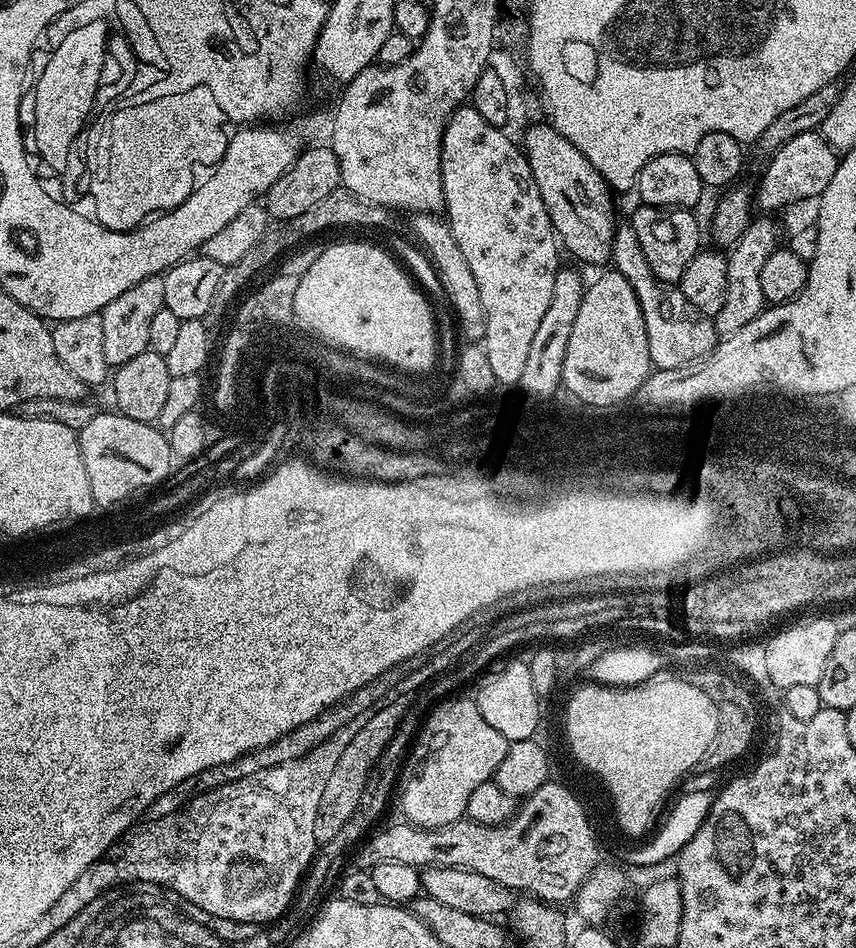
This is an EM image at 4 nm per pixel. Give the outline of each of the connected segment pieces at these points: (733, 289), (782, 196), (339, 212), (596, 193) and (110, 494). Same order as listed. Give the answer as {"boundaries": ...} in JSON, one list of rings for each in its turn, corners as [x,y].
{"boundaries":[[[[766,216],[753,219],[748,224],[747,230],[743,232],[742,238],[736,244],[731,245],[727,253],[726,301],[722,310],[714,317],[716,331],[719,335],[725,336],[740,330],[742,326],[746,326],[747,322],[752,322],[766,306],[761,282],[763,264],[780,244],[778,228],[770,220],[773,219]]],[[[819,131],[798,134],[798,138],[790,138],[780,149],[772,153],[764,173],[760,176],[760,185],[754,188],[754,204],[761,213],[774,214],[787,204],[796,204],[799,200],[815,201],[830,186],[830,178],[834,178],[834,170],[838,170],[840,156]]],[[[337,190],[326,198],[322,198],[322,202],[318,202],[318,206],[310,206],[310,210],[306,210],[306,214],[298,214],[298,218],[283,221],[279,226],[265,232],[264,237],[258,242],[258,246],[254,246],[254,250],[250,250],[250,254],[246,254],[246,258],[242,258],[242,262],[234,262],[225,267],[222,282],[218,286],[218,294],[214,294],[214,302],[203,318],[204,325],[209,330],[216,330],[216,327],[220,324],[220,319],[224,316],[224,311],[228,308],[228,303],[235,298],[236,291],[255,272],[262,271],[271,260],[273,262],[279,261],[282,254],[287,253],[293,246],[315,237],[312,236],[315,232],[324,232],[327,228],[348,228],[351,224],[384,224],[387,222],[388,216],[389,213],[377,204],[367,204],[364,200],[359,200],[350,191]]],[[[539,123],[532,124],[525,130],[522,151],[534,174],[534,182],[538,182],[538,194],[542,194],[542,202],[550,214],[550,222],[559,243],[565,253],[568,251],[570,255],[577,256],[584,264],[607,265],[612,258],[612,243],[618,227],[616,212],[612,209],[613,189],[602,178],[602,174],[598,174],[598,170],[594,170],[594,166],[586,158],[586,154],[582,154],[582,150],[578,150],[578,146],[574,146],[569,140],[562,138],[562,134],[558,134],[558,130],[554,130],[551,124]]],[[[97,411],[86,426],[79,430],[80,449],[82,450],[82,463],[86,465],[86,478],[90,478],[90,494],[94,494],[97,506],[103,504],[116,504],[143,488],[152,488],[155,484],[163,485],[165,480],[174,471],[174,457],[172,447],[168,444],[168,437],[155,423],[138,422],[129,416],[120,415],[119,411]]]]}

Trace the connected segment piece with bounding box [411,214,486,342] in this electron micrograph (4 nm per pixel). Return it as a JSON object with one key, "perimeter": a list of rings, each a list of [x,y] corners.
{"perimeter":[[[416,214],[411,217],[412,232],[417,236],[419,247],[427,253],[437,272],[440,292],[448,299],[452,312],[456,315],[459,331],[464,331],[464,340],[468,342],[483,341],[486,330],[486,314],[482,306],[482,294],[478,294],[478,282],[474,282],[474,274],[470,270],[458,242],[454,242],[454,234],[447,223],[436,214]]]}

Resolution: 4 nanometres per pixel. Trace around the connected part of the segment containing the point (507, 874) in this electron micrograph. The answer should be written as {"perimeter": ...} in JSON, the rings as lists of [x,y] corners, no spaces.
{"perimeter":[[[549,782],[527,797],[505,824],[482,826],[467,818],[437,828],[417,828],[399,822],[373,831],[355,849],[355,867],[371,869],[382,862],[403,862],[418,869],[450,866],[469,868],[502,882],[516,894],[527,894],[547,904],[571,901],[598,866],[600,848],[584,804],[564,784]]]}

